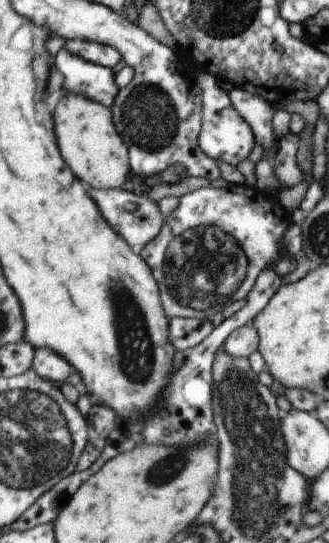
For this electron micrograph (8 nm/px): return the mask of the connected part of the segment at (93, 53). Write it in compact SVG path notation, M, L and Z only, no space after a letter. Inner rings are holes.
M69 39L66 40L64 47L98 65L106 66L107 68L115 68L121 60L124 60L122 52L115 46L91 42L89 40Z

